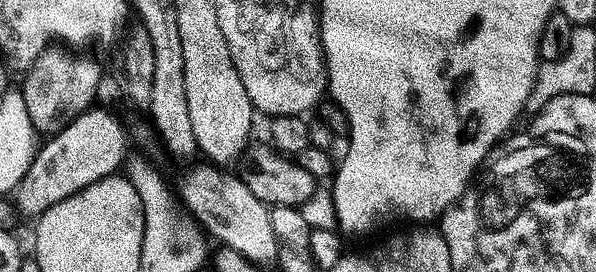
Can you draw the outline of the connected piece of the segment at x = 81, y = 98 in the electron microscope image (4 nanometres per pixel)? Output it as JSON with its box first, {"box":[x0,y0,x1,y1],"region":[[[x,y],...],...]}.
{"box":[21,46,103,138],"region":[[[55,46],[41,54],[37,62],[26,73],[27,81],[21,85],[29,118],[40,137],[50,138],[62,131],[83,112],[88,112],[96,103],[99,83],[103,80],[103,68],[95,60],[78,60],[62,47]]]}

